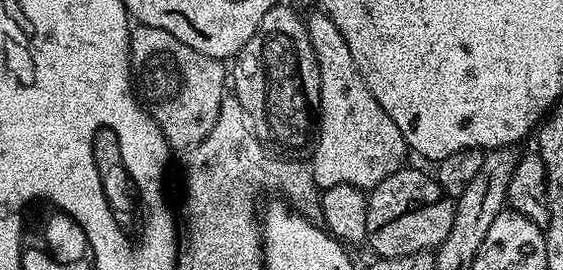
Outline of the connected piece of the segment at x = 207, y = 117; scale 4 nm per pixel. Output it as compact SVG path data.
M137 25L129 32L129 65L136 90L143 96L143 106L170 148L180 153L192 151L211 133L221 102L227 97L226 64L191 49L191 45L183 45L179 37L171 37L163 29Z

